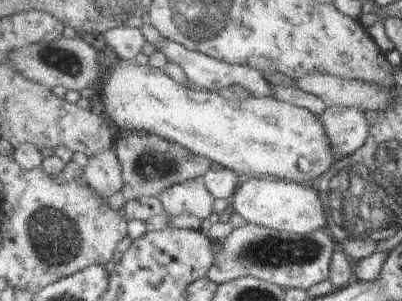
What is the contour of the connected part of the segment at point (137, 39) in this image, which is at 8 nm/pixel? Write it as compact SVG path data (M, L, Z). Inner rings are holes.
M120 22L116 28L104 28L100 35L122 60L134 60L147 43L140 28L124 22Z

